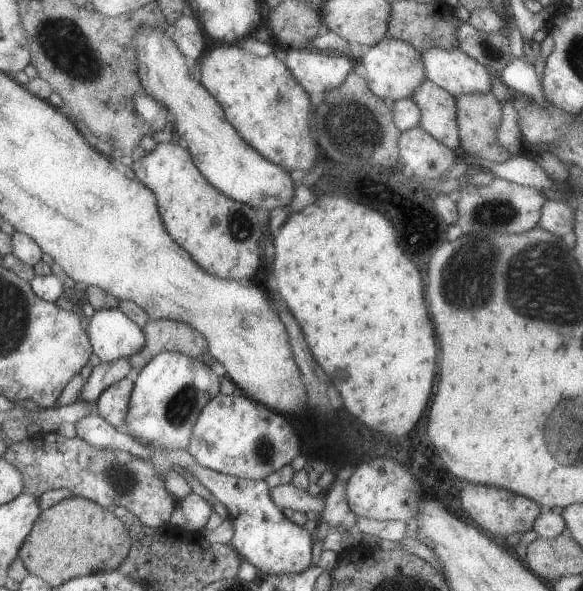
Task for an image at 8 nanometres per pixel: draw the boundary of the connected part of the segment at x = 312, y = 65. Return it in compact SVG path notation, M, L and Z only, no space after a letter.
M295 47L282 58L309 94L326 94L339 87L350 71L357 68L356 62L346 55L312 48Z

